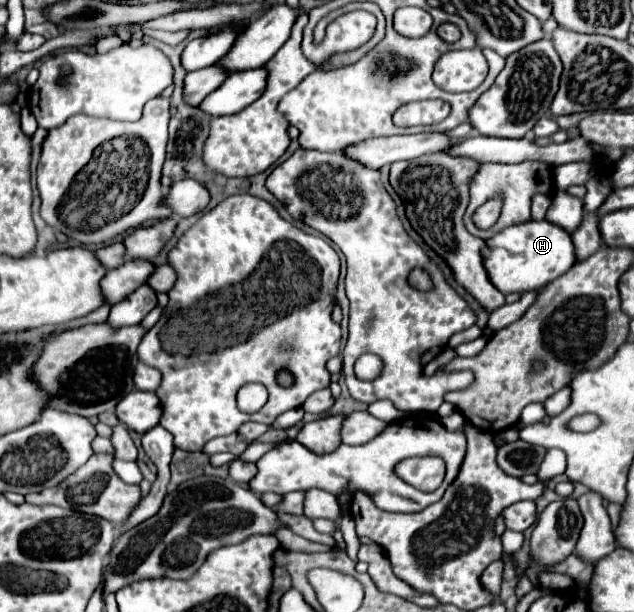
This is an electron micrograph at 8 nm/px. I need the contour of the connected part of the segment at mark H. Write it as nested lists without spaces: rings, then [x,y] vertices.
[[[540,220],[540,222],[526,222],[516,224],[494,238],[486,240],[486,248],[482,250],[484,256],[484,268],[488,270],[492,282],[496,288],[500,288],[502,294],[510,292],[532,292],[548,282],[556,280],[558,276],[566,274],[574,266],[574,242],[572,232],[562,230],[560,226]]]

